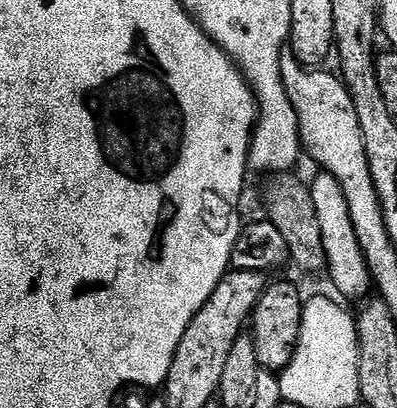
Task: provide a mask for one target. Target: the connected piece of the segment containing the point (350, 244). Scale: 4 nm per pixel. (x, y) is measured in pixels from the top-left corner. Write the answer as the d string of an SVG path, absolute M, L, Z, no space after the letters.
M327 173L317 176L316 180L311 180L310 190L314 213L318 213L318 229L322 229L322 249L326 251L328 262L326 275L332 278L337 296L345 295L348 299L356 299L355 301L363 300L369 294L373 281L368 273L366 257L358 245L358 233L354 233L354 221L350 221L350 205L346 205L342 185L338 185L336 178Z

